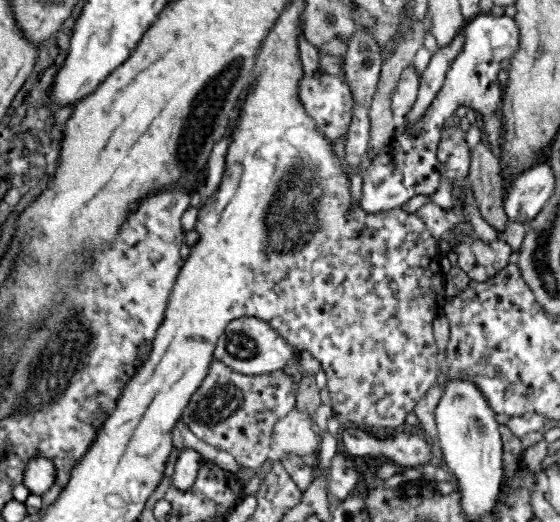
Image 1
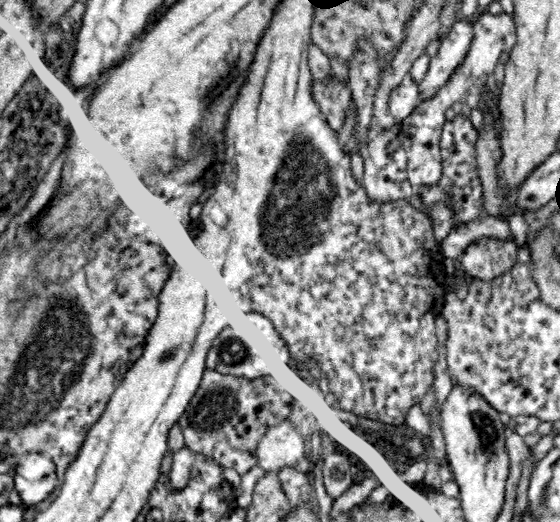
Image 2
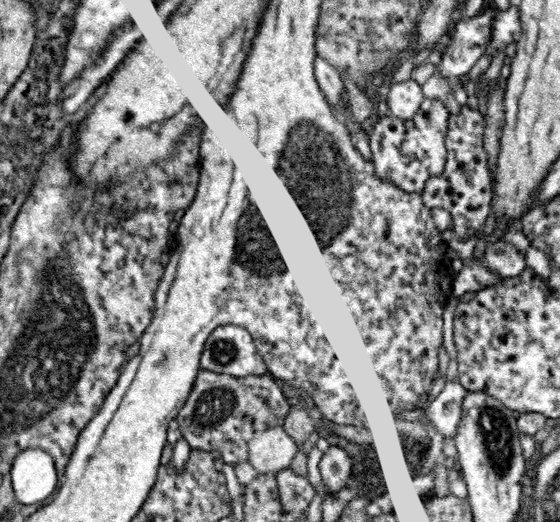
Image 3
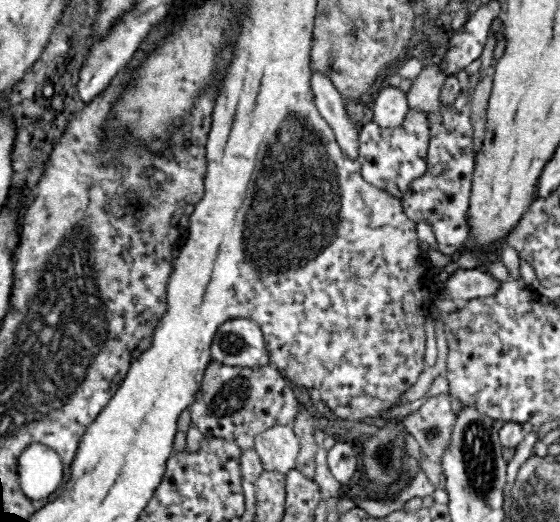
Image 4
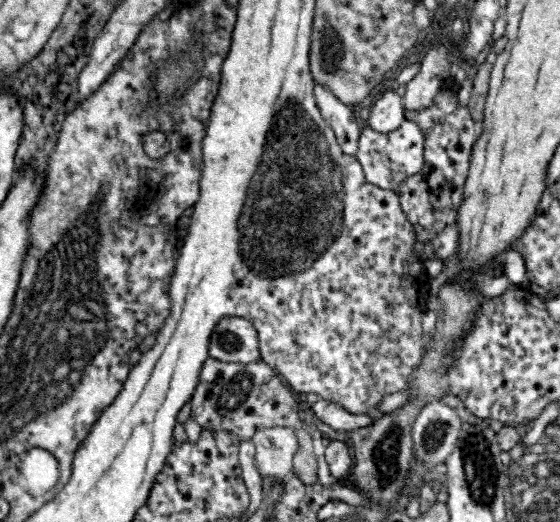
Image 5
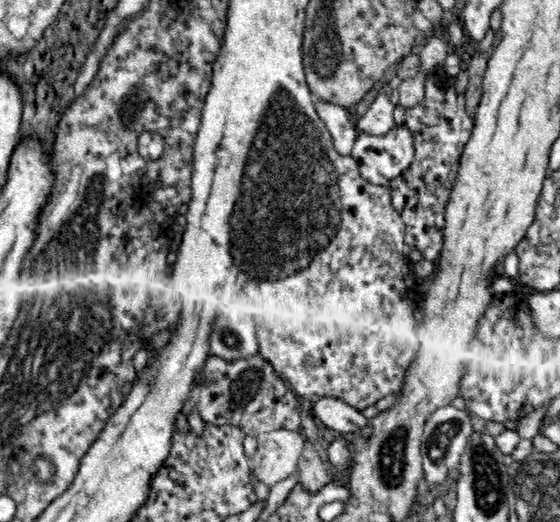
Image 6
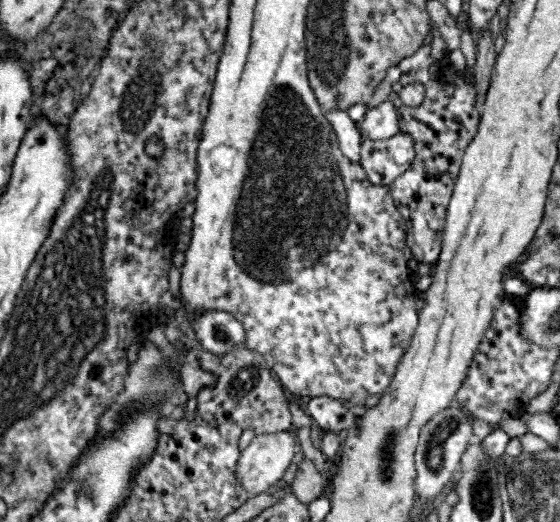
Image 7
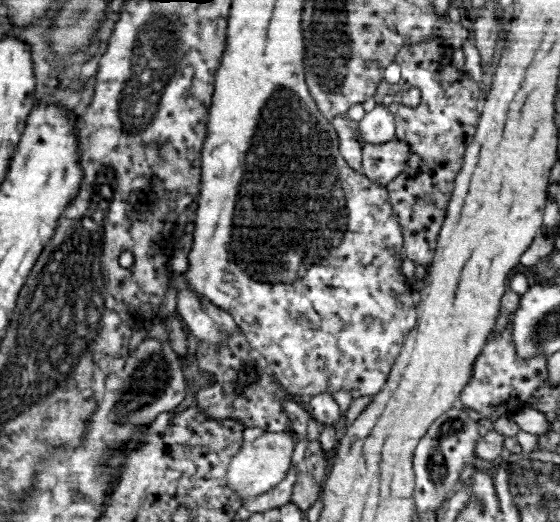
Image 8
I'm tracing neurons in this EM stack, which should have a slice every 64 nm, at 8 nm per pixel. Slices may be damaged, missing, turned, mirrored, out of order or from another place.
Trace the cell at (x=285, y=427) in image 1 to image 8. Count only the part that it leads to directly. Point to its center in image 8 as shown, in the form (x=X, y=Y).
(x=259, y=465)

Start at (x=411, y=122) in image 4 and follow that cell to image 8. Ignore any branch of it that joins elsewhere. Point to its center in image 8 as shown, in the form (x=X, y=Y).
(x=381, y=164)

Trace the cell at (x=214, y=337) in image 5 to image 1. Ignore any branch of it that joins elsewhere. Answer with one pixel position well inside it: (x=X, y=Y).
(x=247, y=345)

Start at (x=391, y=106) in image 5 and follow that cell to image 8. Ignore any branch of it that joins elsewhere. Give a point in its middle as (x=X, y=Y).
(x=376, y=127)

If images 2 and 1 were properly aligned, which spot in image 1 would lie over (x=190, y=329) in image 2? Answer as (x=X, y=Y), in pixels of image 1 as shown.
(x=197, y=323)

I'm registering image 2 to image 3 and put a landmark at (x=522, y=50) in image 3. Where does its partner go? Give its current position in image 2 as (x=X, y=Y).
(x=511, y=55)

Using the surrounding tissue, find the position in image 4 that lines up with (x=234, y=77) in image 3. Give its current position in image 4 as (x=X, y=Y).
(x=228, y=80)

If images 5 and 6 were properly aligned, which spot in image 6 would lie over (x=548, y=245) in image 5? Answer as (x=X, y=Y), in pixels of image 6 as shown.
(x=543, y=244)

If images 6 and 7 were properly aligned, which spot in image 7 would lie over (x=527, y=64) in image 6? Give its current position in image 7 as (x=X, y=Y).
(x=532, y=65)

